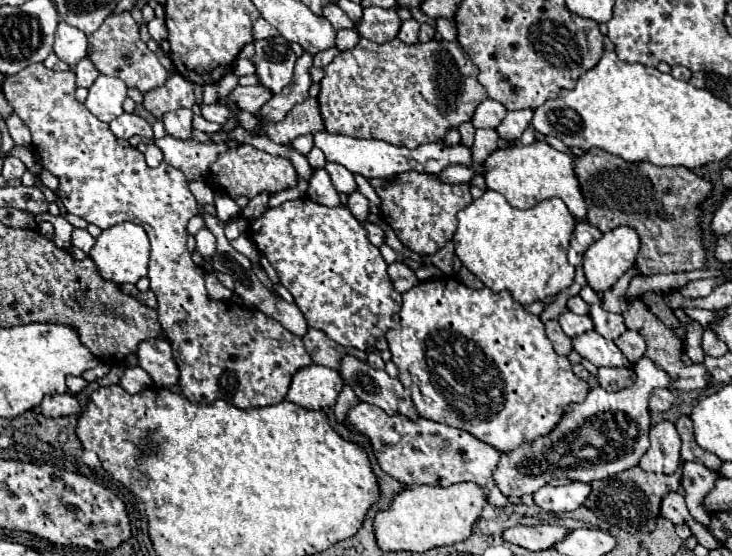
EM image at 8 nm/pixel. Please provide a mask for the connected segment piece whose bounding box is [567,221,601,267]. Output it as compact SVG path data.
M585 221L577 223L577 225L575 225L575 231L573 231L573 237L571 237L569 253L567 253L569 263L571 263L573 267L581 267L581 257L583 257L585 249L587 249L591 243L595 243L599 237L601 237L601 231L599 231L597 227L593 227L593 225L585 223Z

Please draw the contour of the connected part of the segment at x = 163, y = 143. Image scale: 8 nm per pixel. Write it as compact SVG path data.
M165 135L163 139L153 139L153 143L163 151L165 163L183 171L187 181L205 179L209 171L209 163L213 163L221 151L229 147L237 147L233 139L215 145L215 143L199 143L199 141L179 141L169 135Z

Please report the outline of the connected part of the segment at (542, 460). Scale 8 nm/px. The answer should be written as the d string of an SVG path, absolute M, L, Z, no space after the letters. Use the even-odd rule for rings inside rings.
M641 357L635 363L635 371L637 381L633 387L617 393L607 393L603 387L595 387L583 403L565 409L563 419L549 435L535 439L531 445L521 445L511 453L501 453L495 471L495 483L501 493L507 497L523 497L535 493L555 477L591 483L639 465L641 457L649 449L651 391L657 387L671 389L673 377L647 357Z

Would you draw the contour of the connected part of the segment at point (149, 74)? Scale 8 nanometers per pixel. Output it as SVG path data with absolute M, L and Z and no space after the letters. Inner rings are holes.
M119 13L109 15L103 25L89 35L89 47L87 47L87 59L95 65L95 69L101 75L113 75L127 83L127 87L137 87L143 93L165 85L169 79L169 71L159 63L157 55L149 51L149 47L139 39L139 27L133 21L131 13ZM129 55L129 57L125 57Z

